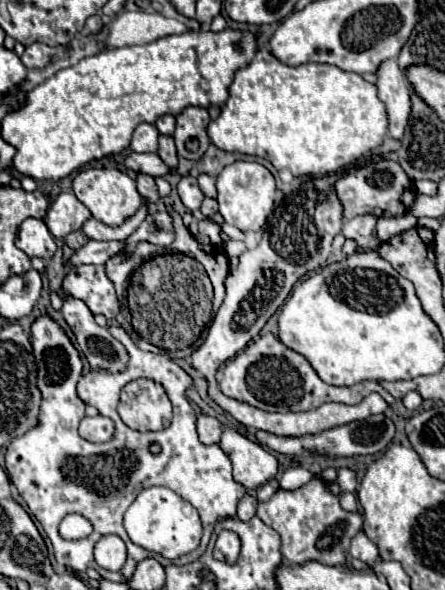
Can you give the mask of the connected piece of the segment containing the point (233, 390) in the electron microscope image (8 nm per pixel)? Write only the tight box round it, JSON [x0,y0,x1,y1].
[220,332,394,412]

